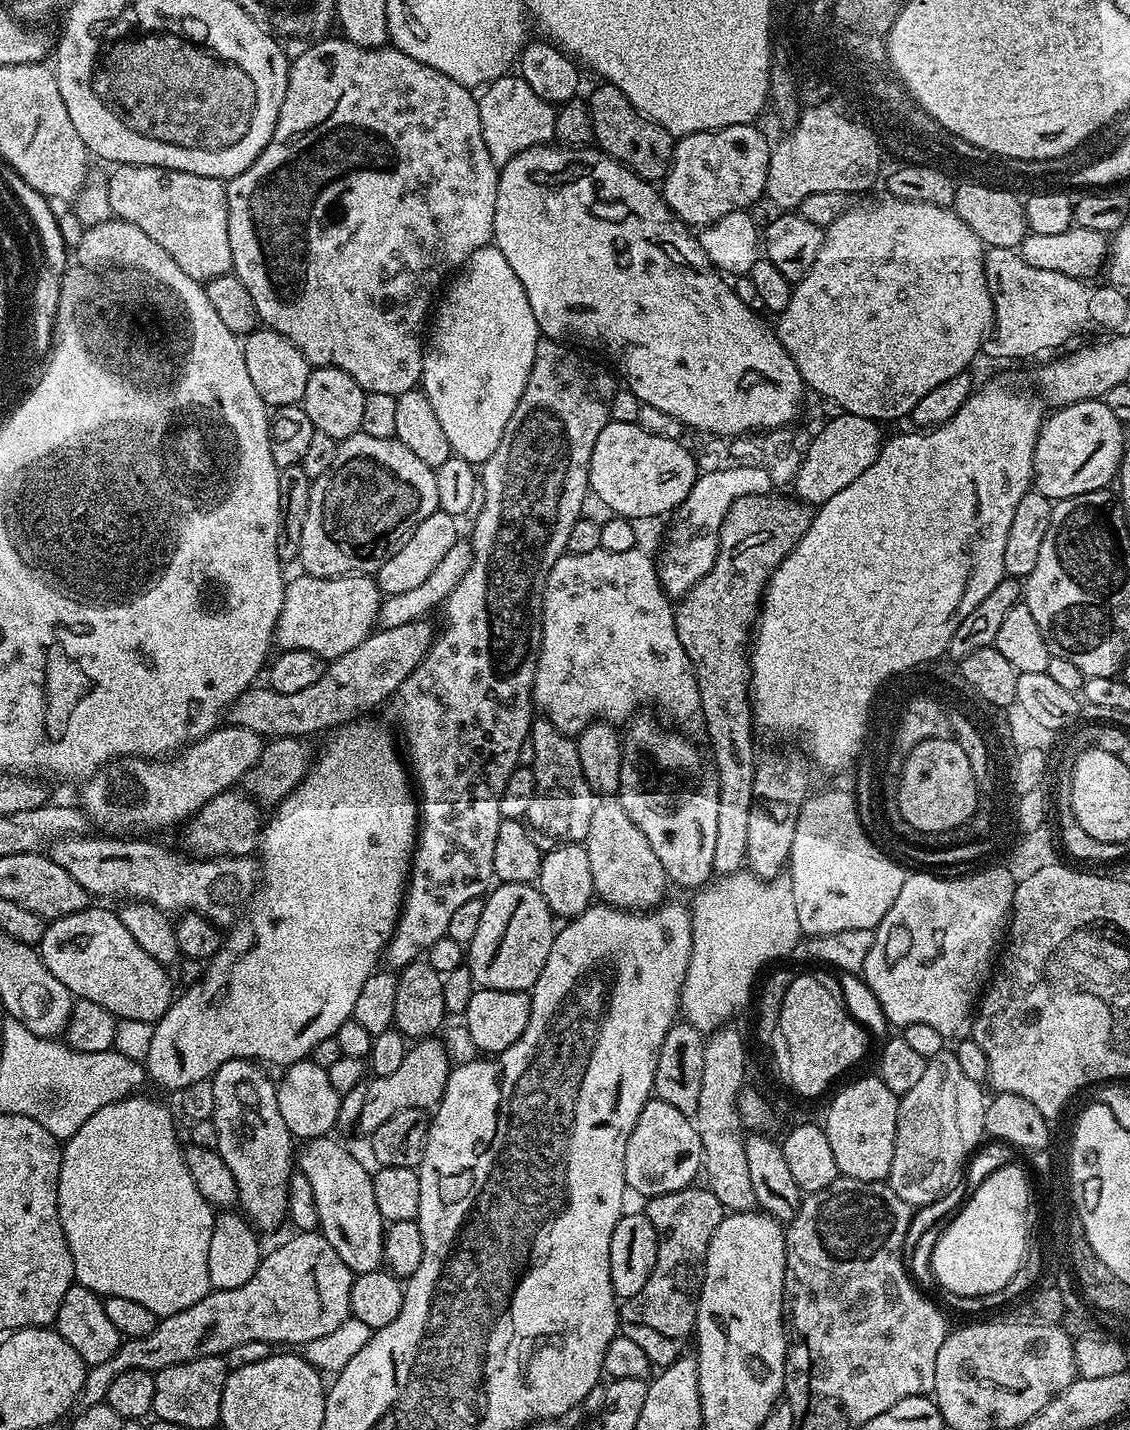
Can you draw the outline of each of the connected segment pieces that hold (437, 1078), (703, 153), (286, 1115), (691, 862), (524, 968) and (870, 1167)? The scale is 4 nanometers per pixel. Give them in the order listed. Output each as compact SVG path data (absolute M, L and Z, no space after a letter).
M425 1038L415 1041L409 1047L406 1058L402 1058L402 1066L394 1070L394 1074L377 1076L368 1080L366 1102L363 1103L362 1114L359 1120L359 1131L370 1134L386 1122L386 1118L394 1118L398 1110L407 1108L435 1109L440 1103L442 1094L446 1090L446 1082L450 1071L448 1050L440 1038Z
M755 123L735 124L725 128L715 128L705 132L695 132L689 136L681 136L675 141L672 150L672 165L662 181L664 200L674 210L674 214L684 224L699 230L716 224L726 214L751 209L752 203L759 196L765 195L764 187L768 181L768 163L772 157L770 140L756 129Z
M310 1058L287 1065L283 1069L284 1077L276 1084L278 1114L297 1141L307 1142L320 1137L327 1137L336 1128L339 1104L342 1093L334 1090L327 1068L318 1066Z
M639 716L627 725L628 733L625 731L622 736L619 802L626 814L630 814L630 822L634 822L634 826L646 834L646 842L650 842L650 850L654 850L658 862L662 862L662 870L666 870L669 881L673 885L681 884L684 888L699 890L714 876L712 867L714 841L718 839L720 797L718 774L709 761L708 764L704 761L703 754L692 748L686 737L679 736L676 732L664 732L658 721L651 720L648 716Z
M497 883L487 893L482 910L482 919L478 922L478 931L466 946L466 967L481 988L490 990L514 990L528 992L538 982L538 974L542 974L542 966L546 966L546 957L550 954L550 946L554 942L557 929L552 928L554 917L550 906L546 906L546 898L542 898L539 887L531 884Z
M876 1074L846 1085L833 1098L828 1117L822 1120L822 1127L826 1138L830 1138L830 1150L834 1150L834 1162L840 1176L849 1176L862 1182L887 1181L890 1162L894 1162L899 1105L899 1099Z

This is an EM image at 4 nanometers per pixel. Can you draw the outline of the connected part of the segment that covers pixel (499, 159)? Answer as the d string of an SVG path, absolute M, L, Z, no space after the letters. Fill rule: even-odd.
M519 74L500 76L493 80L479 93L478 103L482 138L486 138L486 150L490 150L490 158L497 166L510 162L510 158L522 154L522 150L547 145L556 135L556 108L538 98L538 94L530 90Z

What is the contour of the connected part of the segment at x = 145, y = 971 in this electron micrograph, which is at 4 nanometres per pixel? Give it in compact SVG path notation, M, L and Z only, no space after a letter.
M89 906L51 921L44 929L38 951L50 974L54 974L73 997L98 1002L98 1006L120 1020L155 1025L173 1002L174 980L171 975L168 977L169 969L138 946L115 911Z

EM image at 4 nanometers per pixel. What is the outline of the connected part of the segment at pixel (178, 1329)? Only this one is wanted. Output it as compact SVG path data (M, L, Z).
M319 1231L296 1232L273 1252L265 1251L261 1255L258 1270L246 1286L209 1291L202 1302L194 1302L194 1306L178 1314L163 1317L150 1334L125 1339L114 1358L91 1365L84 1373L79 1407L93 1408L95 1404L105 1403L110 1382L114 1382L122 1370L137 1368L155 1374L166 1366L190 1362L194 1358L224 1356L234 1350L234 1346L242 1346L242 1342L266 1342L273 1346L303 1346L314 1342L314 1338L338 1330L342 1322L350 1319L353 1279L354 1273Z

